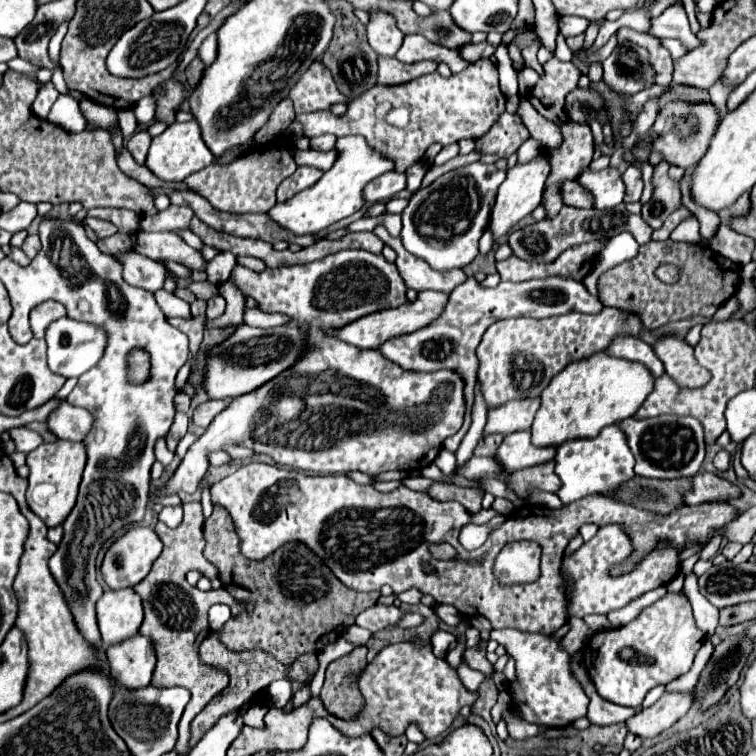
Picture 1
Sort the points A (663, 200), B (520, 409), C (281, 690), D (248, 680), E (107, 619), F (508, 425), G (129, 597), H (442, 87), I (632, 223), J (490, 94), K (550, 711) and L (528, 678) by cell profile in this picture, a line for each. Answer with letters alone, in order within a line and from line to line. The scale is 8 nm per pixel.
A
B F
C
D
E G
H J
I
K L

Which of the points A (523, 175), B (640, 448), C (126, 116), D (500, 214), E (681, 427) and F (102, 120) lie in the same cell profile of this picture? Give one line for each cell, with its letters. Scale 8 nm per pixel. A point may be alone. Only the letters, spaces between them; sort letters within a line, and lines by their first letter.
A D
B E
C
F

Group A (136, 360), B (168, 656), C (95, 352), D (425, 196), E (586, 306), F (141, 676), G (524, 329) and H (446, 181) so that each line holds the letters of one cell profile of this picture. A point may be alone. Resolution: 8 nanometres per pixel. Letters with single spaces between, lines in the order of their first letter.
A
B
C
D H
E
F
G

